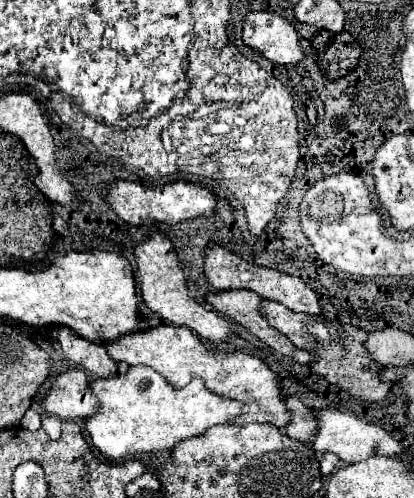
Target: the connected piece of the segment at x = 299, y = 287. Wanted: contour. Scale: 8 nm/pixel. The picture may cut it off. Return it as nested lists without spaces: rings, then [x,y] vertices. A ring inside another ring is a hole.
[[[210,245],[208,247],[206,263],[204,263],[204,273],[206,273],[208,281],[216,289],[220,289],[220,291],[224,291],[224,289],[248,289],[248,291],[258,293],[262,299],[272,299],[272,301],[282,303],[282,305],[286,305],[288,309],[292,309],[296,313],[308,313],[308,315],[320,315],[322,313],[316,293],[308,285],[304,285],[298,277],[280,273],[276,269],[252,267],[252,265],[244,263],[240,257],[236,257],[234,253],[226,251],[220,245]]]

